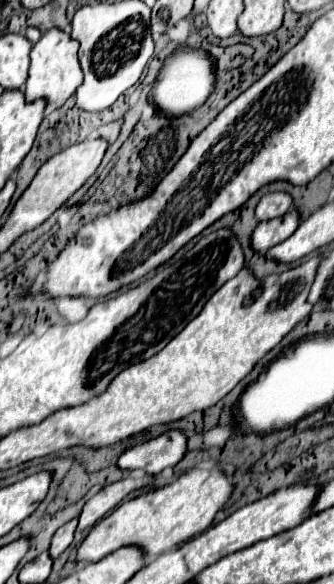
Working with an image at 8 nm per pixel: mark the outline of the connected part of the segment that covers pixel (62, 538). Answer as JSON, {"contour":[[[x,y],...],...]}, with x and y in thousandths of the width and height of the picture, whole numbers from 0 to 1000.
{"contour":[[[216,889],[216,892],[204,892],[198,899],[186,899],[186,902],[162,913],[156,933],[150,933],[150,940],[144,940],[144,947],[150,947],[156,957],[168,957],[186,943],[198,943],[198,940],[210,937],[210,930],[216,930],[216,923],[222,923],[228,899],[234,899],[234,889]]]}

